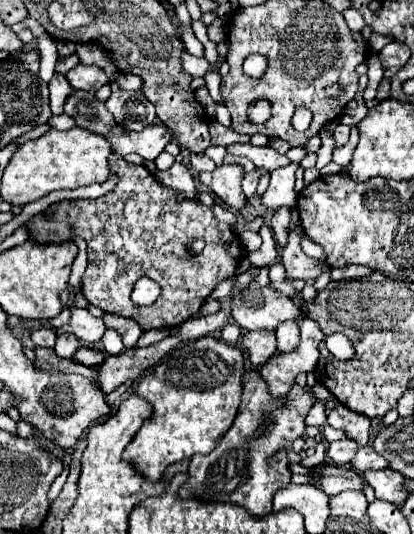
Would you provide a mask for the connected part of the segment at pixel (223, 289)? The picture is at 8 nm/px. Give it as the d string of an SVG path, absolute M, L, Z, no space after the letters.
M227 278L227 282L219 282L219 286L211 292L211 298L215 298L215 300L223 300L225 296L229 296L229 294L231 294L233 284L235 284L235 280L233 280L233 278Z

